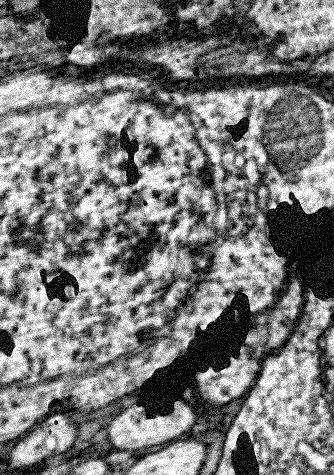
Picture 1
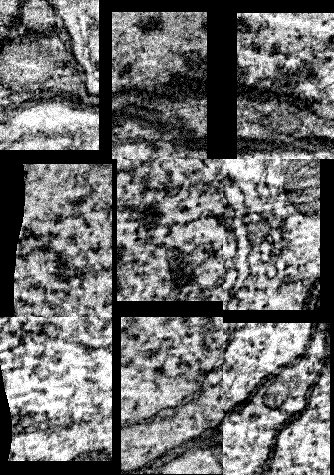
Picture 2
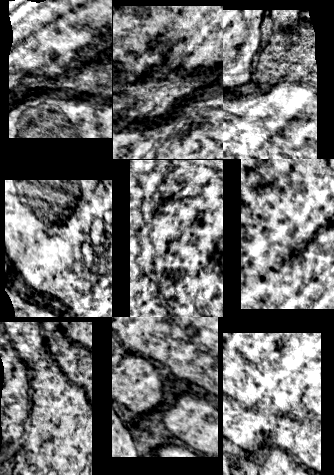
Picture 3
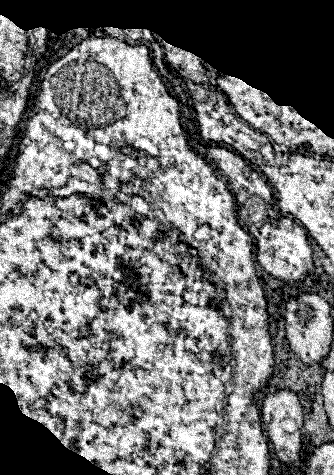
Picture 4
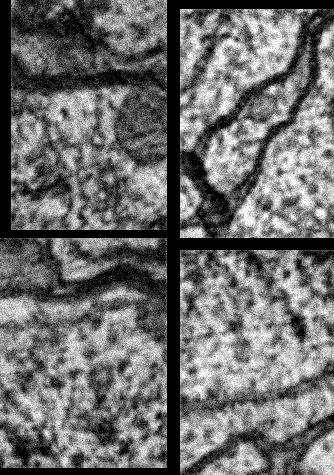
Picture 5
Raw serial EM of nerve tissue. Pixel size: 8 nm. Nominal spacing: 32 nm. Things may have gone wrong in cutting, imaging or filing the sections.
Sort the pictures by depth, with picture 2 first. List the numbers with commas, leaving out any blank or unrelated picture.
2, 5, 3, 1, 4

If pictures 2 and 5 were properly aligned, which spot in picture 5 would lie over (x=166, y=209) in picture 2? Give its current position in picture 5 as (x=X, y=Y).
(x=121, y=426)

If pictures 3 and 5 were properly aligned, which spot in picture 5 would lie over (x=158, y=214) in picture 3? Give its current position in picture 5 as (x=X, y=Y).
(x=59, y=194)

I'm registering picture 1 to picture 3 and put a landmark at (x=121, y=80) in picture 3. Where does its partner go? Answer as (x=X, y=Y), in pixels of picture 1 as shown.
(x=217, y=33)

